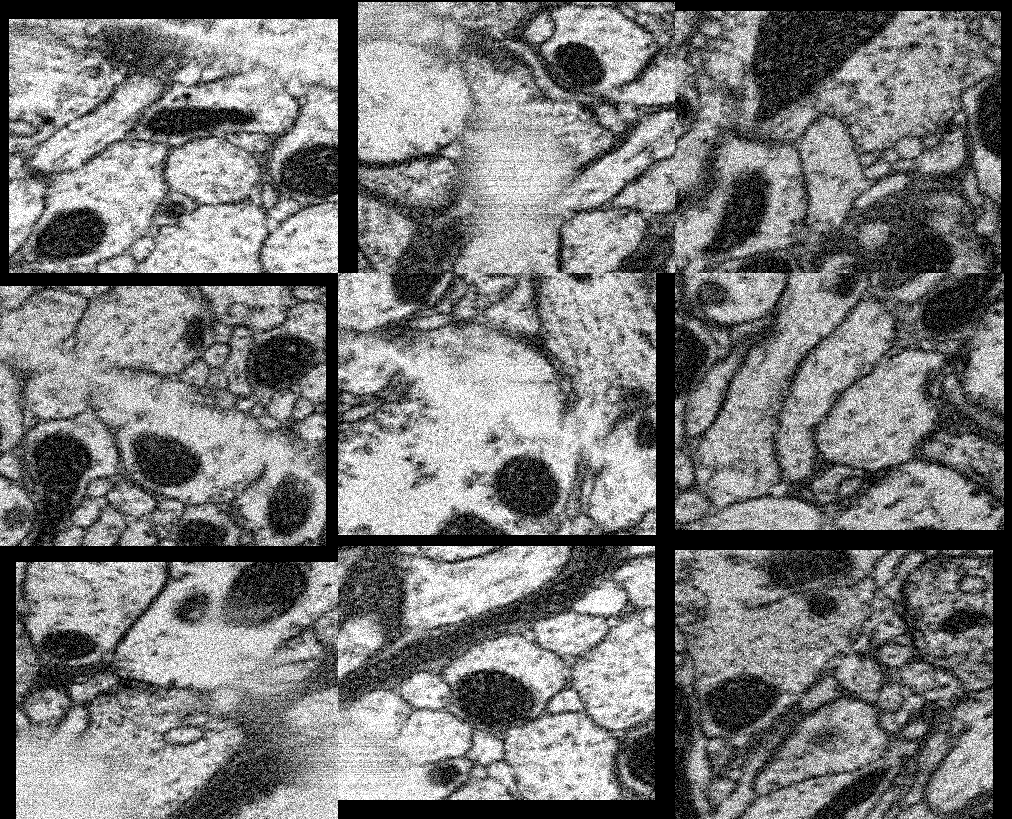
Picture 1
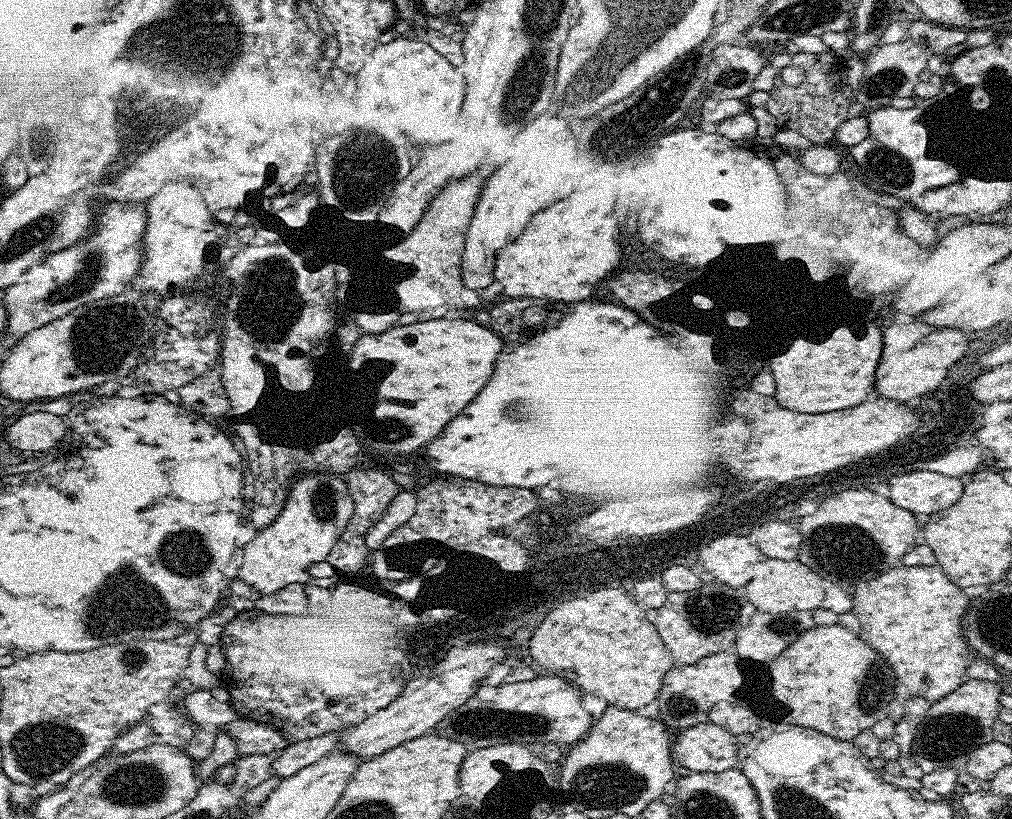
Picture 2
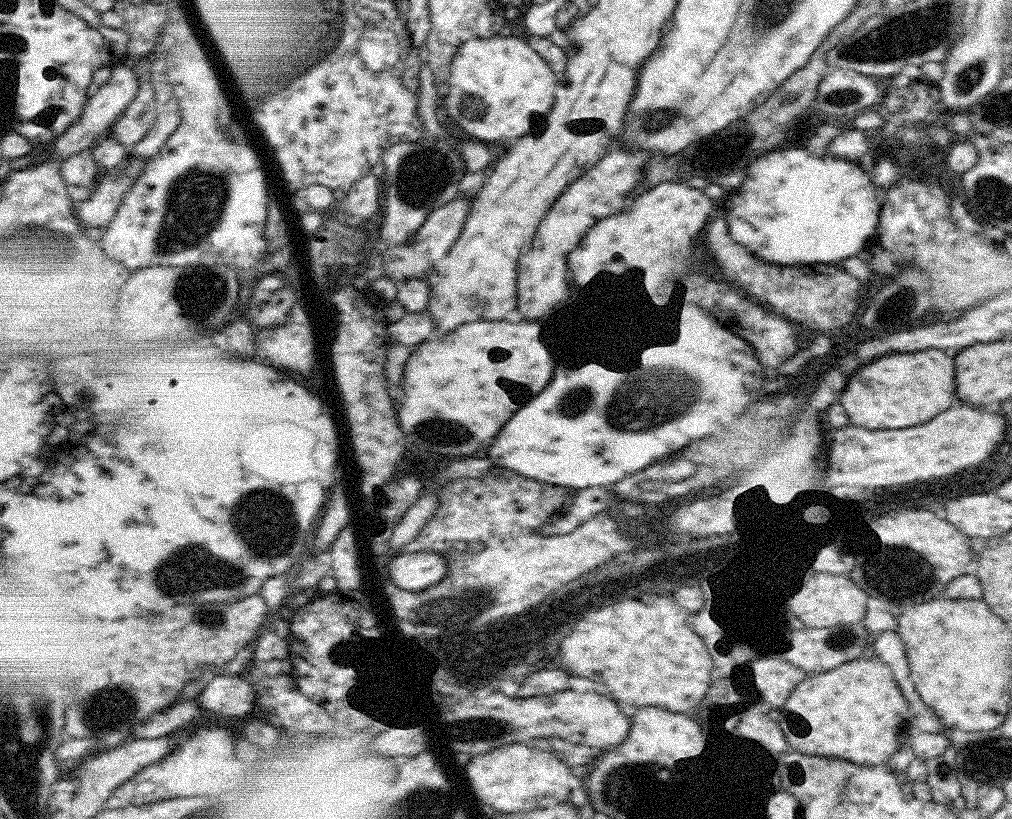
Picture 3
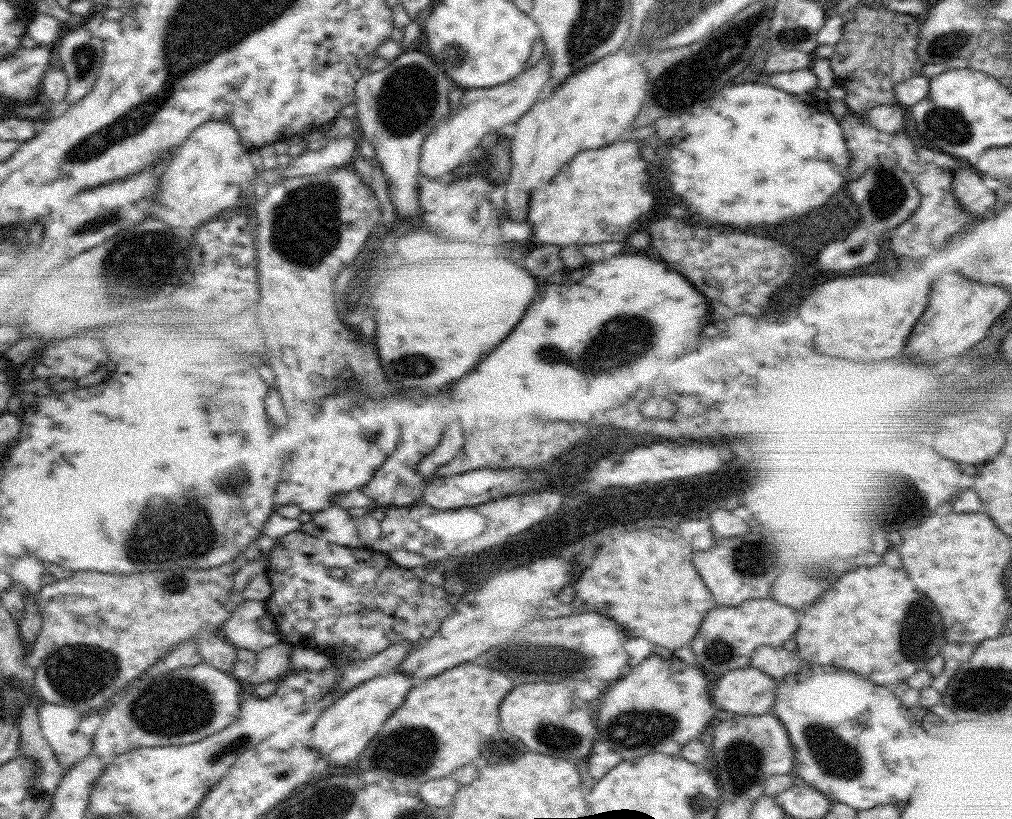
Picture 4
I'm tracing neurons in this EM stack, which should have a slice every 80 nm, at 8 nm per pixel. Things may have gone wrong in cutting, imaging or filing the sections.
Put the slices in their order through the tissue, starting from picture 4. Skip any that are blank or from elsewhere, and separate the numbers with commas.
4, 2, 1, 3

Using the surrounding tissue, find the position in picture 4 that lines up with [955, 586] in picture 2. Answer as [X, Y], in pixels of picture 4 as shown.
[999, 537]

